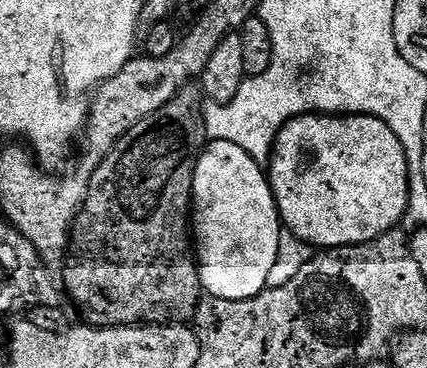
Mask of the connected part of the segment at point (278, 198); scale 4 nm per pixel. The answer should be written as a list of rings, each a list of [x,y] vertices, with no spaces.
[[[314,113],[301,114],[297,118],[292,118],[280,128],[279,134],[275,138],[269,159],[269,181],[282,225],[299,237],[301,241],[307,242],[312,248],[356,246],[362,242],[368,242],[396,229],[402,223],[403,215],[407,212],[407,195],[409,193],[407,189],[407,157],[403,151],[403,145],[401,140],[397,140],[397,136],[393,136],[393,130],[389,128],[389,124],[385,124],[380,118],[370,118],[368,114],[328,116]]]

